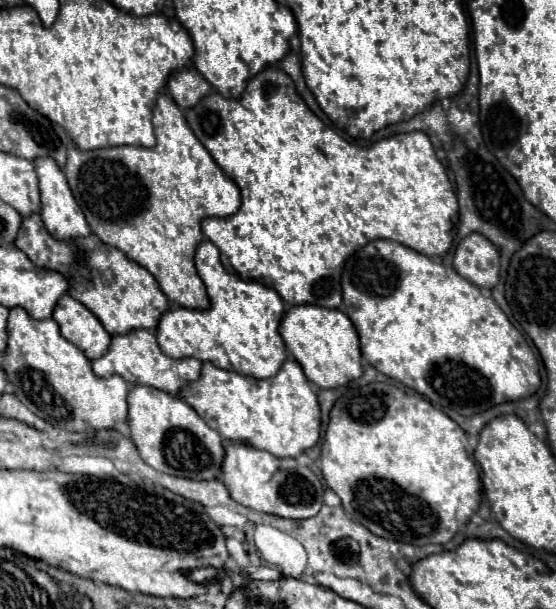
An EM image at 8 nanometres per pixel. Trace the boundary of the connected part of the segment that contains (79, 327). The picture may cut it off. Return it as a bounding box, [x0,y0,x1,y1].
[52,295,110,359]

